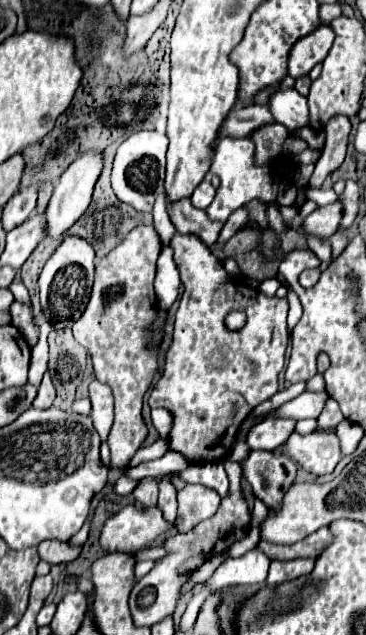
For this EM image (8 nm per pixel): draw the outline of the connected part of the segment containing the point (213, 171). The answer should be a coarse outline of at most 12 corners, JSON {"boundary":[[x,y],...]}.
{"boundary":[[222,138],[209,176],[220,188],[206,208],[226,222],[242,204],[276,200],[276,176],[252,164],[248,138]]}

